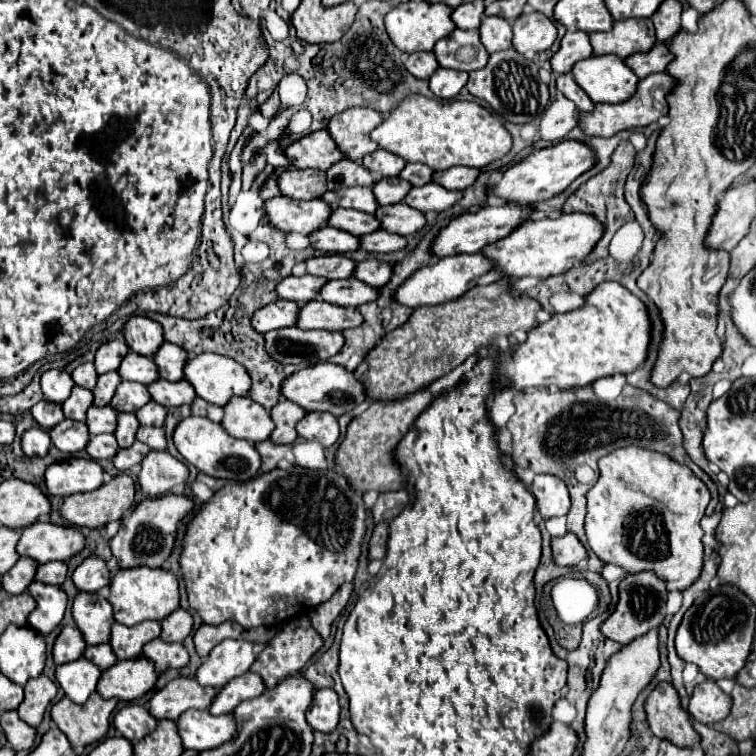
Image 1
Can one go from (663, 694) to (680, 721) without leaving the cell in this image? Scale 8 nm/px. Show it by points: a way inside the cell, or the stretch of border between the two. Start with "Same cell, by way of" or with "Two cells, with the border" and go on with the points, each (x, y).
Same cell, by way of (672, 707)

